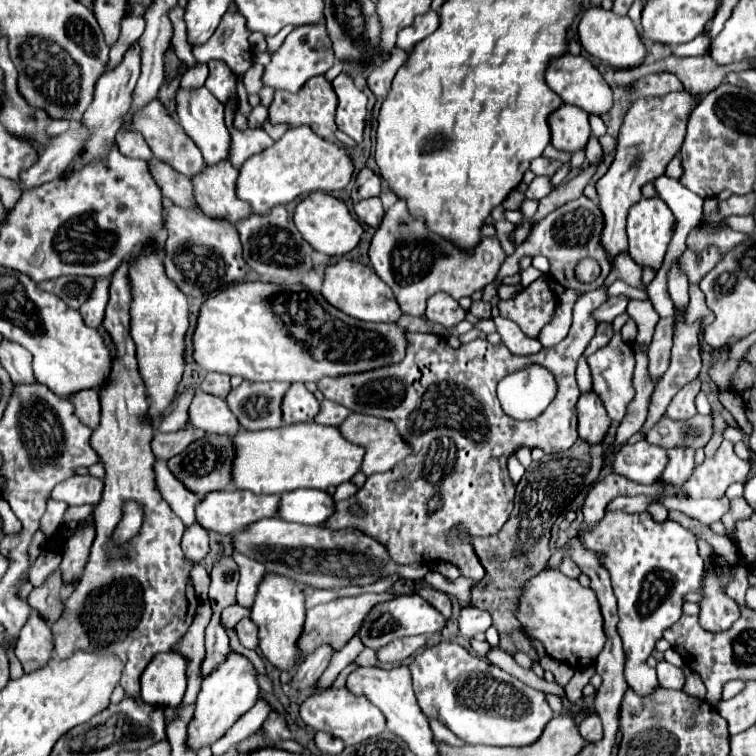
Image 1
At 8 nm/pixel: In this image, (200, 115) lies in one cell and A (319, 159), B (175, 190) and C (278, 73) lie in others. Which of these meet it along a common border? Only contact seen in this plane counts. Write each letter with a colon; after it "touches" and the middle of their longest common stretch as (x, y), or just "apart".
A: apart
B: apart
C: apart

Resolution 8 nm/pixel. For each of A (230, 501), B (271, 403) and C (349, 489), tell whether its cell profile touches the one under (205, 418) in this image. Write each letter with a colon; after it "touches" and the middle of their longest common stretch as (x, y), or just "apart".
A: apart
B: touches (233, 413)
C: apart

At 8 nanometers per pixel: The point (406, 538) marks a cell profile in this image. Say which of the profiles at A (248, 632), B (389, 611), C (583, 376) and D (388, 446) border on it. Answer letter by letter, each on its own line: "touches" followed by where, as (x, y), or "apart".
A: apart
B: apart
C: touches (575, 376)
D: touches (400, 436)

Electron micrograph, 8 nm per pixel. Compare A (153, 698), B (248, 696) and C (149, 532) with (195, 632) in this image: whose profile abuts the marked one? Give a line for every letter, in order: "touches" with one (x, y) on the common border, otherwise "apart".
A: touches (186, 672)
B: touches (197, 692)
C: touches (188, 627)

